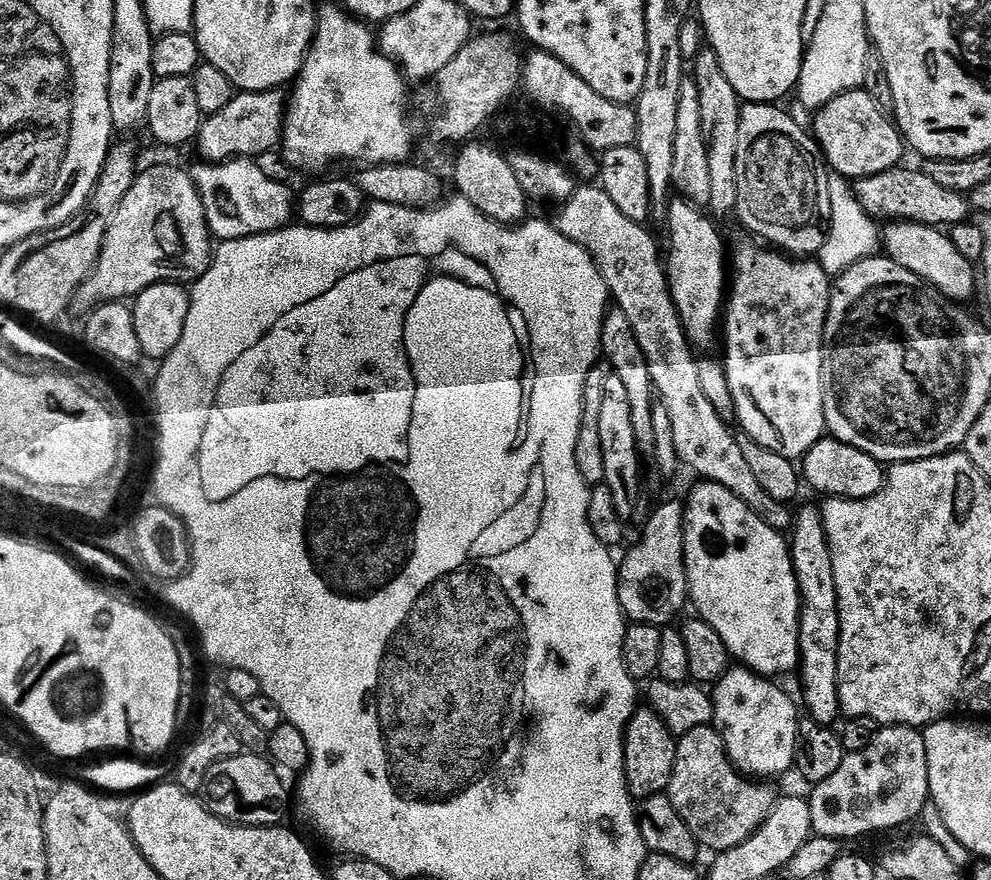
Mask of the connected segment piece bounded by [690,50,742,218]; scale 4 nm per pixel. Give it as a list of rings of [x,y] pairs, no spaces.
[[[710,50],[699,51],[691,61],[690,79],[698,88],[698,107],[702,110],[702,134],[706,138],[710,162],[710,198],[707,207],[713,217],[731,217],[736,211],[738,194],[736,146],[742,101],[734,86],[730,86],[730,78],[726,78],[718,58]]]

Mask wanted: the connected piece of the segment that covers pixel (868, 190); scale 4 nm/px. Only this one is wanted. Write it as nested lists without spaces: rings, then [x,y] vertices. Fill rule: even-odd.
[[[897,166],[885,172],[861,176],[855,181],[854,191],[858,202],[868,211],[869,216],[892,220],[912,220],[915,224],[951,226],[962,224],[969,219],[970,204],[961,193],[934,182],[922,170]]]

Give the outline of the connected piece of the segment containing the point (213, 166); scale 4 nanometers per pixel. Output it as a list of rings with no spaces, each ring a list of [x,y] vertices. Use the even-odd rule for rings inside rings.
[[[231,158],[219,162],[199,162],[190,175],[206,214],[208,231],[217,241],[241,240],[262,232],[277,232],[294,220],[294,192],[283,180],[271,180],[258,170],[255,159]]]

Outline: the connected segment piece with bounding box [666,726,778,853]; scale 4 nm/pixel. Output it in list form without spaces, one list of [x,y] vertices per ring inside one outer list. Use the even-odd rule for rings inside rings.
[[[709,726],[690,730],[676,740],[676,757],[666,794],[682,822],[690,826],[697,844],[718,853],[744,842],[768,816],[778,796],[764,784],[767,783],[749,778],[734,767],[722,738],[715,727]]]

